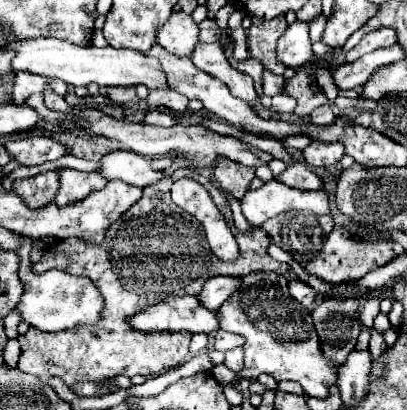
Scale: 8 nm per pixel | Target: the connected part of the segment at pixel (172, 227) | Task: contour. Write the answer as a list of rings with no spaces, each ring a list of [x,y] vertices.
[[[185,168],[183,174],[187,174],[197,182],[207,182],[207,190],[215,206],[223,214],[225,222],[229,224],[239,244],[239,258],[235,262],[223,262],[211,254],[211,250],[205,246],[205,240],[201,238],[201,224],[173,204],[169,194],[173,178],[165,178],[159,180],[157,184],[143,188],[141,200],[137,200],[127,212],[123,212],[123,216],[119,216],[117,222],[109,226],[101,244],[89,244],[77,238],[59,240],[49,248],[45,248],[43,258],[37,264],[33,264],[35,274],[41,274],[49,268],[61,268],[61,270],[69,270],[71,274],[87,276],[103,294],[105,308],[103,308],[103,318],[97,324],[79,324],[63,332],[41,332],[37,328],[29,328],[27,334],[17,338],[21,344],[21,356],[17,368],[21,372],[33,374],[43,382],[47,382],[51,376],[59,376],[67,386],[85,380],[95,382],[119,374],[125,374],[129,378],[137,374],[159,376],[185,362],[189,354],[191,334],[173,334],[167,330],[149,334],[149,332],[135,330],[129,324],[129,318],[139,308],[147,304],[157,304],[171,294],[173,296],[199,294],[205,280],[217,274],[243,278],[251,272],[263,272],[263,270],[269,272],[269,268],[279,274],[289,272],[285,264],[279,264],[269,258],[267,244],[271,242],[263,230],[255,228],[255,232],[251,234],[241,234],[235,228],[227,198],[219,192],[217,186],[213,186],[197,170]]]

